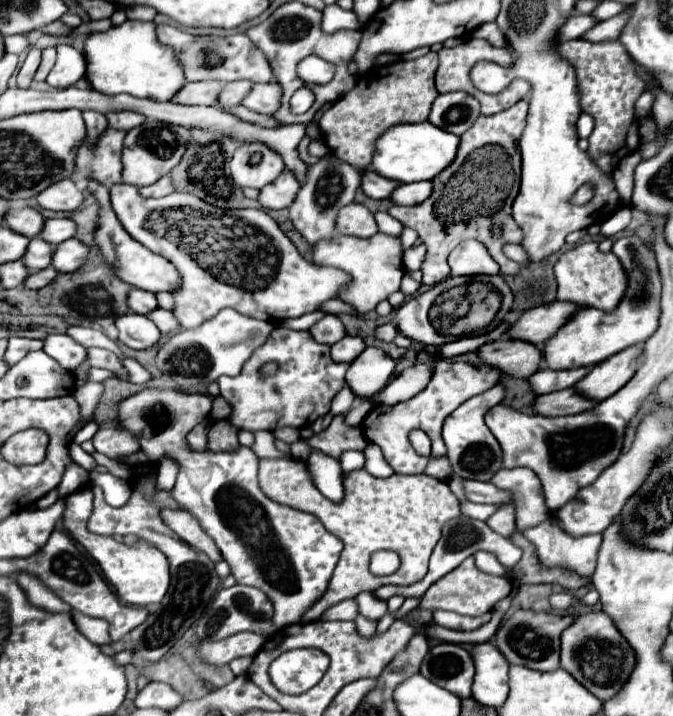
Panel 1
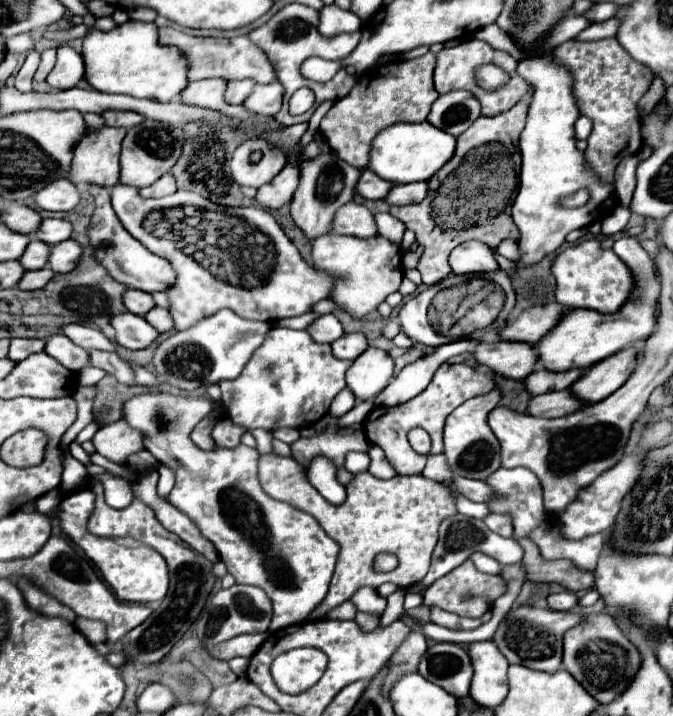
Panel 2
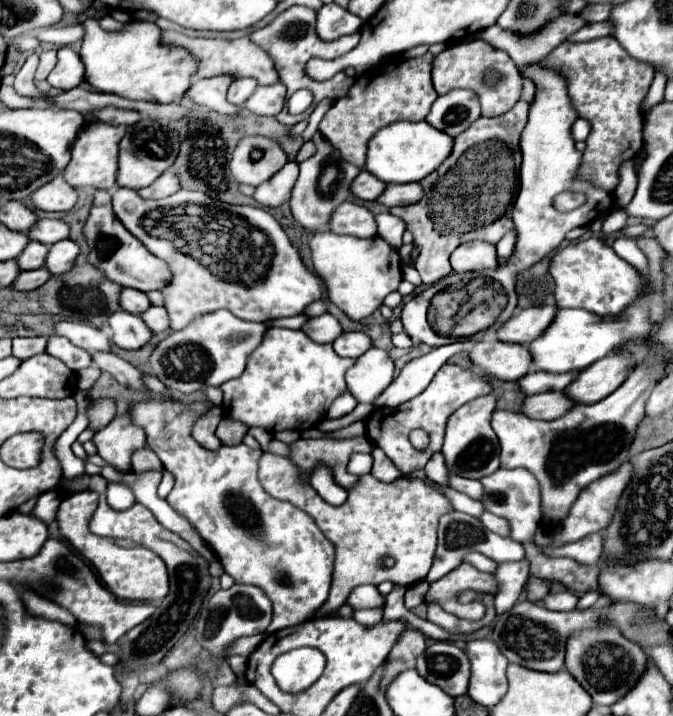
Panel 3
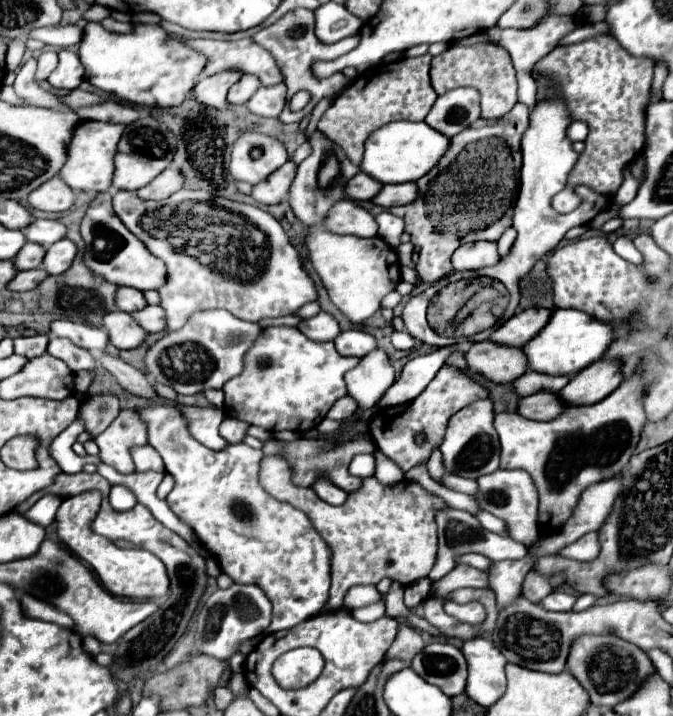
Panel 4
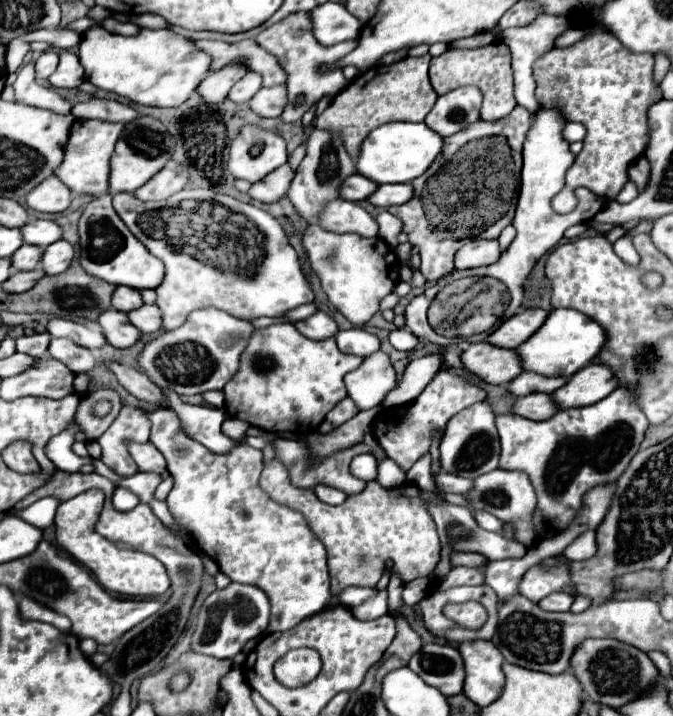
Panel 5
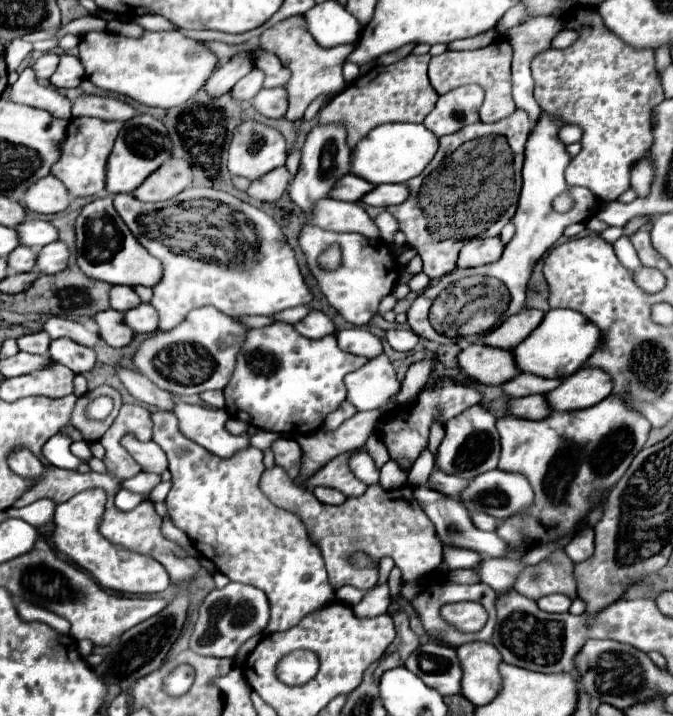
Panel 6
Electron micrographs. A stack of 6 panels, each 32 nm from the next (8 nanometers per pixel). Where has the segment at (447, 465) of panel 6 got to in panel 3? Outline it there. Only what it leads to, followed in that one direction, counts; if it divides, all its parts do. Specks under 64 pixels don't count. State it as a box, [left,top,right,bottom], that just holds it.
[442,394,500,478]

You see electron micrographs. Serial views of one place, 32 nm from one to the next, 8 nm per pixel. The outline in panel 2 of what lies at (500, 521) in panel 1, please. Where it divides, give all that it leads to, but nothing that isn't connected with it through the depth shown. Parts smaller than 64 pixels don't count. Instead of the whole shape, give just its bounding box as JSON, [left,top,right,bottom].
[484,514,512,536]

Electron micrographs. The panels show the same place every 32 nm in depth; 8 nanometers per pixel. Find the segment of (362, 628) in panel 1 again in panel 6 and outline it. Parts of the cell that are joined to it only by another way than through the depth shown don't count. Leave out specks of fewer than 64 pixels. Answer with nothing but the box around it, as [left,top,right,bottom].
[352,584,390,618]

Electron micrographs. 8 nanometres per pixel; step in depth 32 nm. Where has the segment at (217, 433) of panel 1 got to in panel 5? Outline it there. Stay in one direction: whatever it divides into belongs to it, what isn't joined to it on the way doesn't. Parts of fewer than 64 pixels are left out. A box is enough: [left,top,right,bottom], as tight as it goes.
[224,418,248,438]

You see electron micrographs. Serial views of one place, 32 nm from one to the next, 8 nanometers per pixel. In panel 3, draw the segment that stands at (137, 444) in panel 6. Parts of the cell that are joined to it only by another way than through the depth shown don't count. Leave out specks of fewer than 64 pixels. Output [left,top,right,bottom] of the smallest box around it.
[132,446,162,472]

